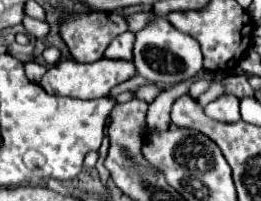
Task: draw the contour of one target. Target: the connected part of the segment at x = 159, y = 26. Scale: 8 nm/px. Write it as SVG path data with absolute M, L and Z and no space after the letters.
M155 18L147 28L143 28L137 34L135 48L133 48L133 64L137 72L143 78L149 78L153 82L177 82L177 80L187 80L195 76L197 72L203 70L203 54L199 44L189 36L173 28L167 18Z

